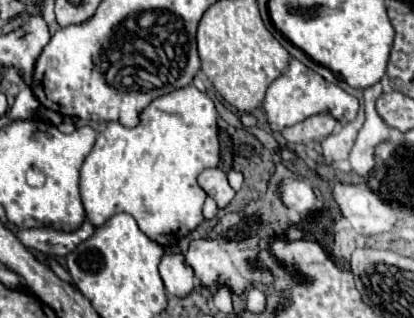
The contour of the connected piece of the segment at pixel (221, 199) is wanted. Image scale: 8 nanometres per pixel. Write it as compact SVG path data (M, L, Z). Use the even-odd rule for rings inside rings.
M205 169L199 177L197 177L197 181L199 181L199 185L201 185L201 189L209 195L209 197L213 197L215 199L215 203L223 209L223 207L227 207L231 201L233 201L233 197L235 197L235 191L229 187L229 183L227 183L227 175L221 171L221 169Z

